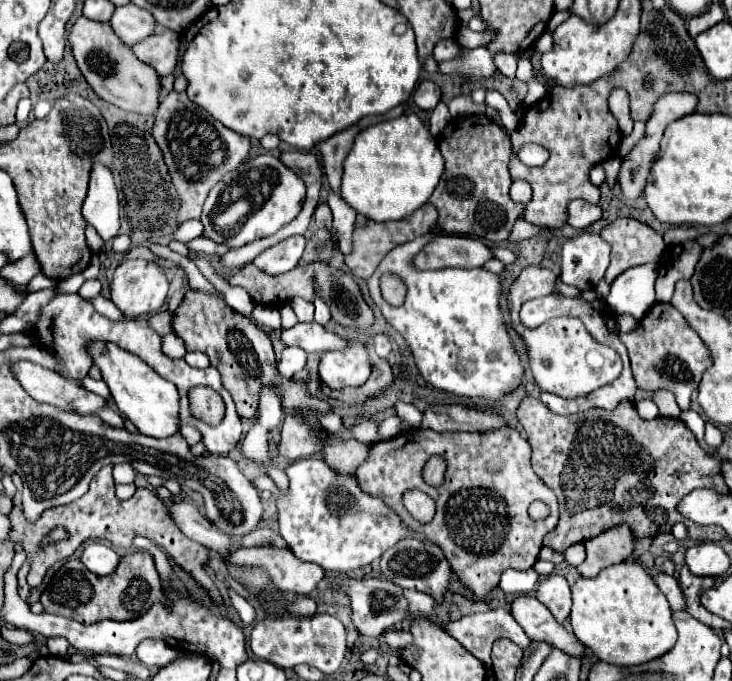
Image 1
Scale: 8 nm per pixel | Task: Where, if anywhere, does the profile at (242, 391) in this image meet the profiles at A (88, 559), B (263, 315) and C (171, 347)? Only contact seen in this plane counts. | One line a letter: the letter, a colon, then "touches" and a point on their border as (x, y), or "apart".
A: apart
B: touches (258, 325)
C: touches (182, 340)

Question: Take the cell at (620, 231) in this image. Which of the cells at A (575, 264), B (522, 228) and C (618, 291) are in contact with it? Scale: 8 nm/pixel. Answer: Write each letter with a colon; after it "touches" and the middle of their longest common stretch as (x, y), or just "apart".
A: touches (609, 254)
B: apart
C: touches (630, 268)

